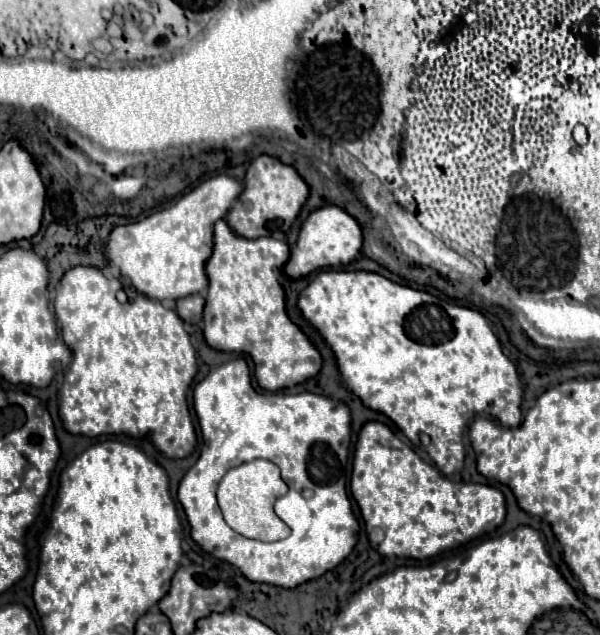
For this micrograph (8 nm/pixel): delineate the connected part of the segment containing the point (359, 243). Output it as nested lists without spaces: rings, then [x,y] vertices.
[[[327,205],[317,211],[313,211],[307,221],[301,227],[299,239],[295,249],[291,251],[291,257],[285,265],[285,273],[293,279],[307,277],[309,273],[323,269],[323,267],[339,267],[351,263],[363,247],[363,231],[355,217],[351,217],[347,211],[343,211],[337,205]]]

